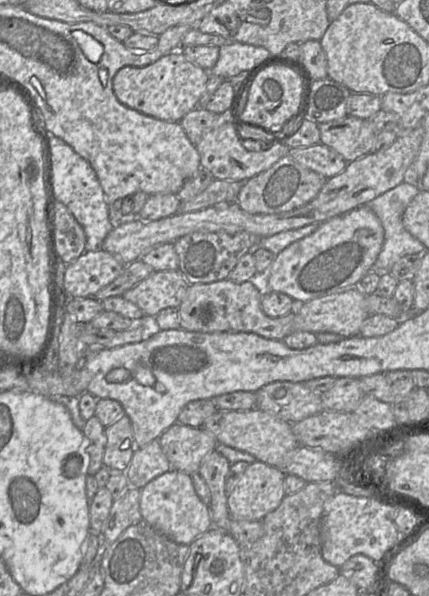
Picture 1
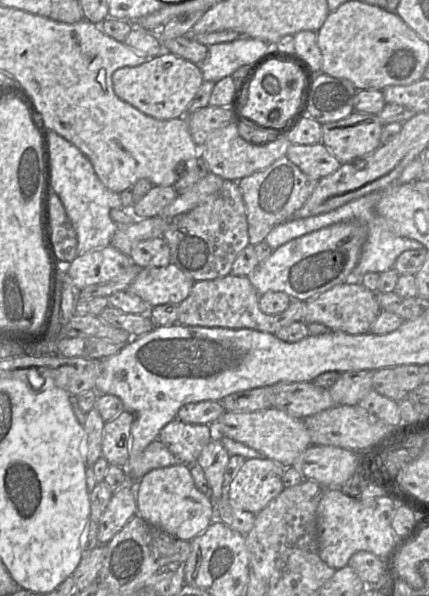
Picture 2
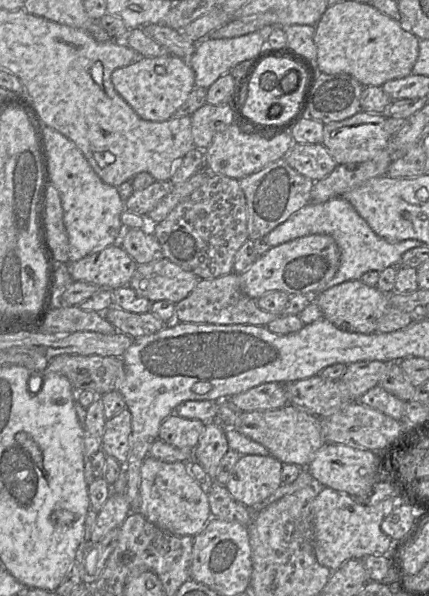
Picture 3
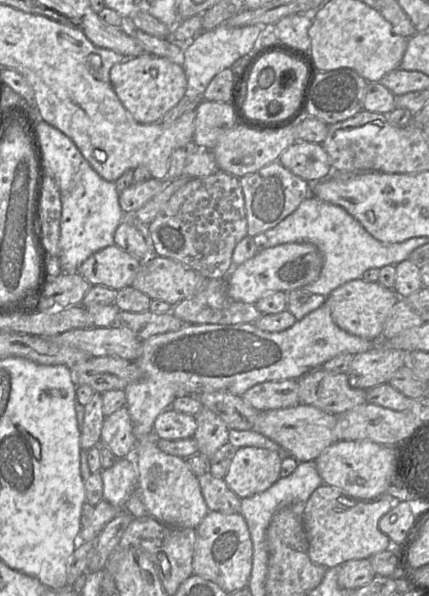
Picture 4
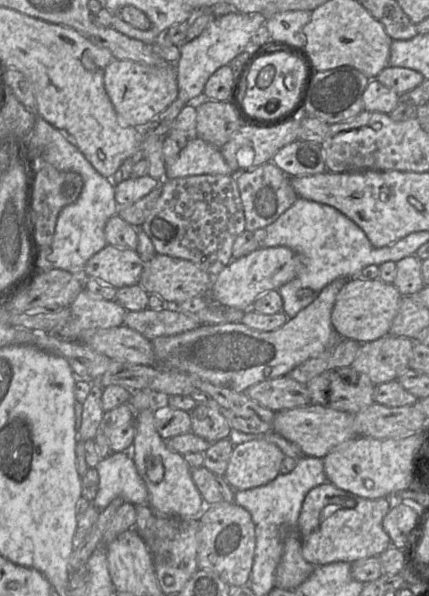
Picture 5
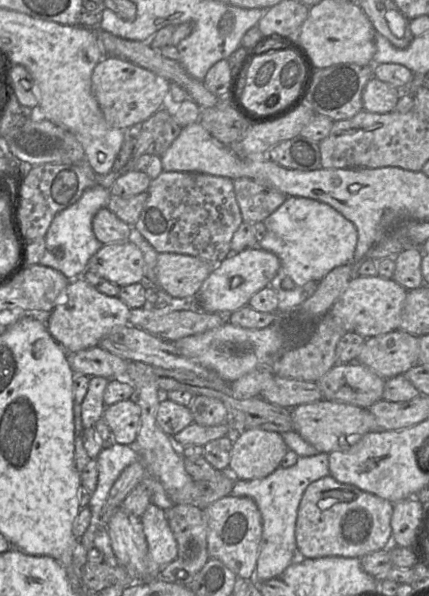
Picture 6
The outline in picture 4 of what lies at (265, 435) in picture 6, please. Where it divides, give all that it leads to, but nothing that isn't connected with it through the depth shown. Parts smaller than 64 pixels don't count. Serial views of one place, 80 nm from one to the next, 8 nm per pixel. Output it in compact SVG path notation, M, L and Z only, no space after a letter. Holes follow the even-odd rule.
M238 448L224 480L241 499L271 487L280 478L283 458L265 448Z

